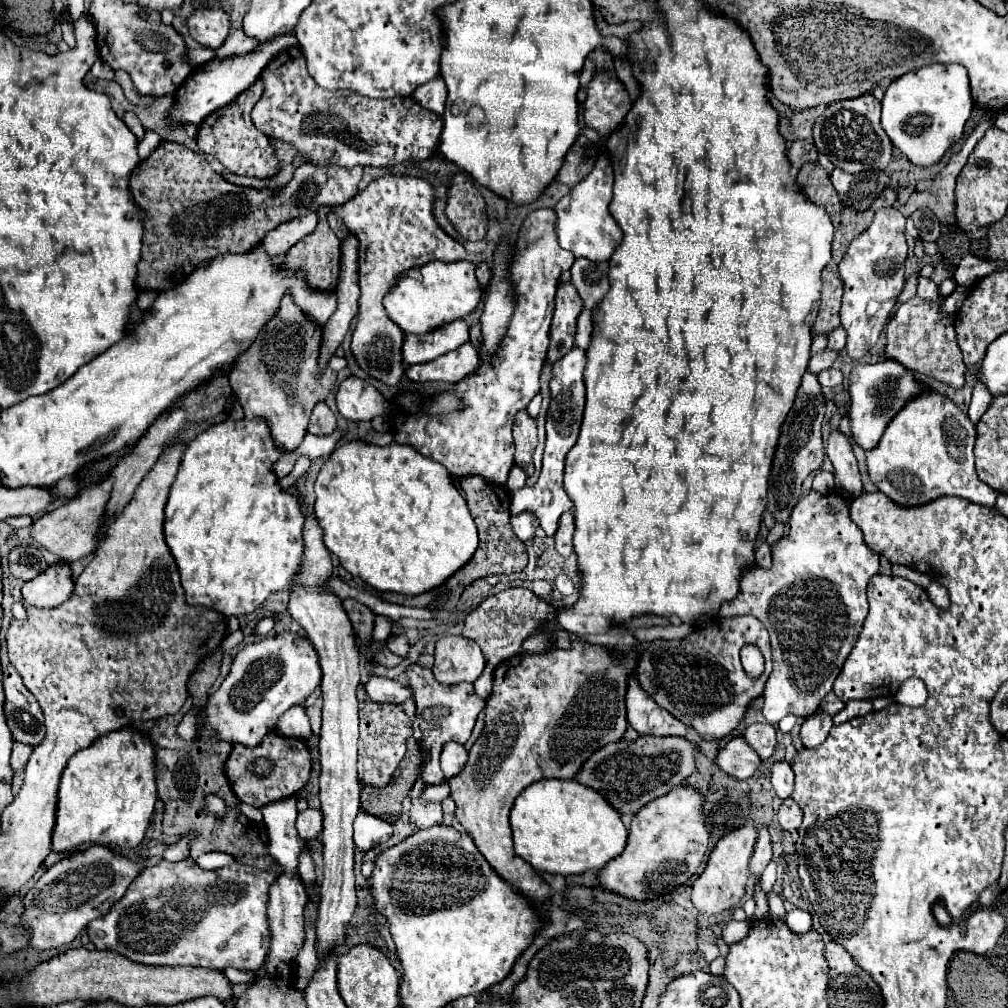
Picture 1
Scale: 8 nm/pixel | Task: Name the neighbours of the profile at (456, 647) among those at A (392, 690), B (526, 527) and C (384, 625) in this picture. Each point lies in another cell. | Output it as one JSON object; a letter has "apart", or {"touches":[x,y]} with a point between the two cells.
{"A":"apart","B":"apart","C":"apart"}

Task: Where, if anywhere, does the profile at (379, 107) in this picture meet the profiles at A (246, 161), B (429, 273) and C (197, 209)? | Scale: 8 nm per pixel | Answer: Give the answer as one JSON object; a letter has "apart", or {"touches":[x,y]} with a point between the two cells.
{"A":{"touches":[254,107]},"B":"apart","C":{"touches":[336,164]}}

